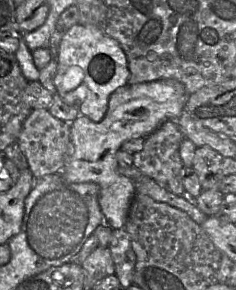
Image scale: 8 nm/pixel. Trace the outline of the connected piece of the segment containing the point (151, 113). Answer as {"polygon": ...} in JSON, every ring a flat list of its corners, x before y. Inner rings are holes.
{"polygon":[[172,79,127,84,110,95,108,110,101,121,94,122,79,115,70,123,70,155,61,175,68,183,93,182,99,185,99,205,105,221,113,230,125,227,136,196,135,181,117,170,117,152,124,142,132,138,146,138,163,122,177,119,185,109,187,98,183,84]]}

